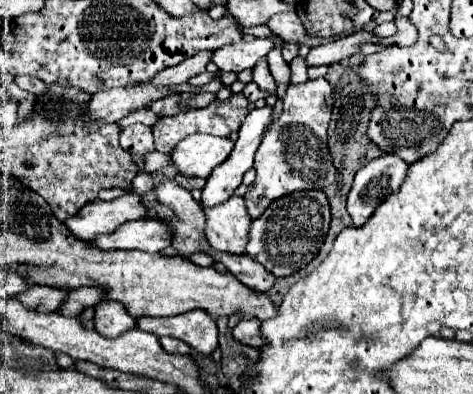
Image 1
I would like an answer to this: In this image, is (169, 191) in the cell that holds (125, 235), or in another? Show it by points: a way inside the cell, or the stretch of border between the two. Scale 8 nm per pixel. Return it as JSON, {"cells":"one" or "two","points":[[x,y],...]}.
{"cells":"two","points":[[146,217],[163,220],[167,224],[167,227],[170,230],[173,230],[173,238],[171,245]]}

